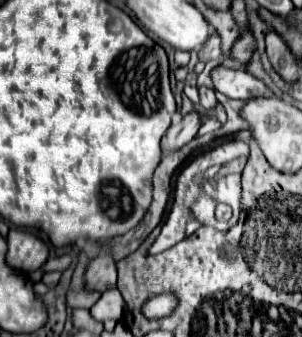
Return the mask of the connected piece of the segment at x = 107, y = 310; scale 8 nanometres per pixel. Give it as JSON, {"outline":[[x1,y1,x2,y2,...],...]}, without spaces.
{"outline":[[110,289,110,293,104,293,100,301,90,309,92,317,96,321,106,321,106,319,120,319,124,313,124,299,118,293,118,289]]}

